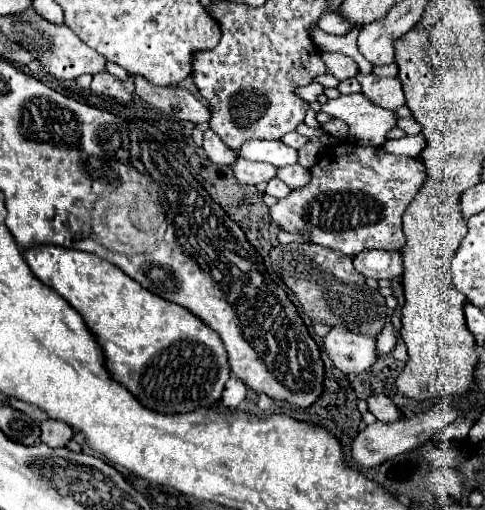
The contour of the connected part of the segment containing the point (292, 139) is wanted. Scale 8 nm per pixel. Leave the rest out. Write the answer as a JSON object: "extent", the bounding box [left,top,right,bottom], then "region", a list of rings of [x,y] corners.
{"extent":[282,131,308,149],"region":[[[290,131],[288,135],[284,135],[284,137],[282,137],[282,141],[284,141],[288,147],[294,147],[294,149],[298,149],[298,147],[304,147],[304,145],[308,143],[308,137],[300,135],[298,131]]]}

